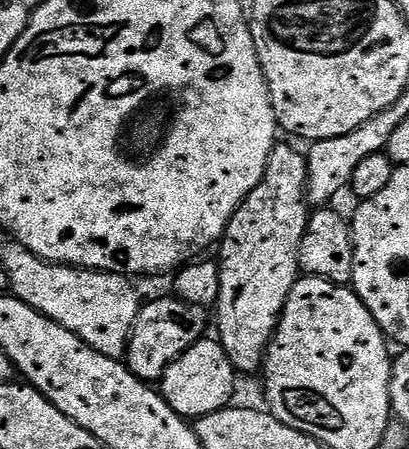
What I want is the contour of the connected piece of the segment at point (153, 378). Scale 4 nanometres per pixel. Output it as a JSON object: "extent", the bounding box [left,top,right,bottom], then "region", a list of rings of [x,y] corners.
{"extent":[125,296,206,384],"region":[[[176,296],[146,301],[129,335],[125,363],[130,372],[146,384],[160,381],[174,359],[206,337],[205,314],[202,307],[188,306]]]}

